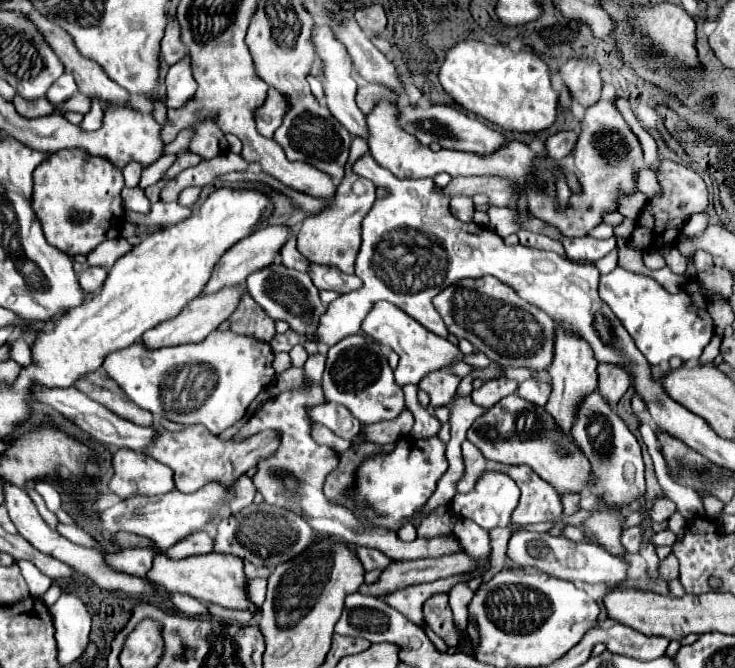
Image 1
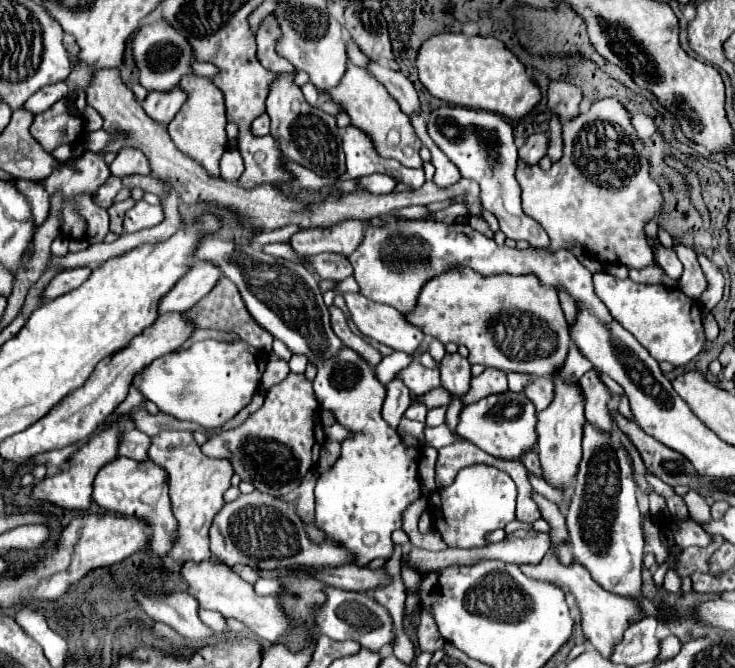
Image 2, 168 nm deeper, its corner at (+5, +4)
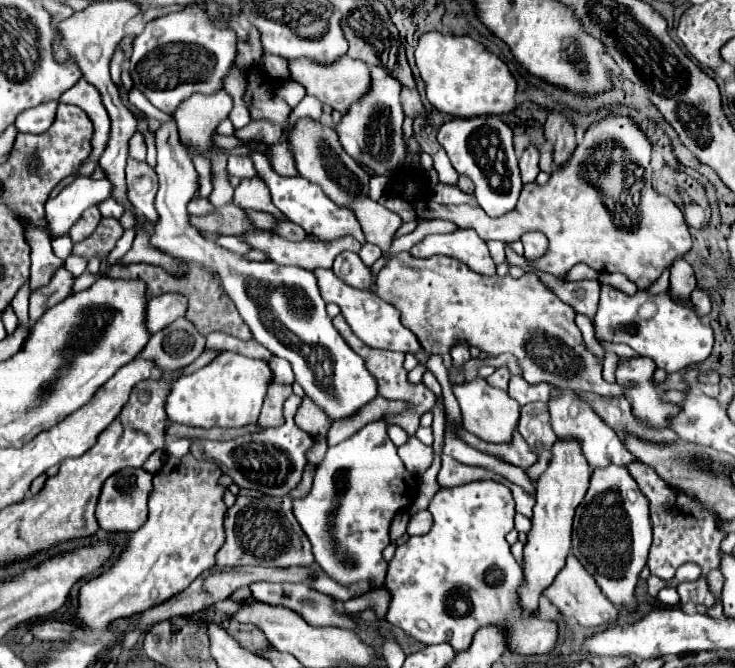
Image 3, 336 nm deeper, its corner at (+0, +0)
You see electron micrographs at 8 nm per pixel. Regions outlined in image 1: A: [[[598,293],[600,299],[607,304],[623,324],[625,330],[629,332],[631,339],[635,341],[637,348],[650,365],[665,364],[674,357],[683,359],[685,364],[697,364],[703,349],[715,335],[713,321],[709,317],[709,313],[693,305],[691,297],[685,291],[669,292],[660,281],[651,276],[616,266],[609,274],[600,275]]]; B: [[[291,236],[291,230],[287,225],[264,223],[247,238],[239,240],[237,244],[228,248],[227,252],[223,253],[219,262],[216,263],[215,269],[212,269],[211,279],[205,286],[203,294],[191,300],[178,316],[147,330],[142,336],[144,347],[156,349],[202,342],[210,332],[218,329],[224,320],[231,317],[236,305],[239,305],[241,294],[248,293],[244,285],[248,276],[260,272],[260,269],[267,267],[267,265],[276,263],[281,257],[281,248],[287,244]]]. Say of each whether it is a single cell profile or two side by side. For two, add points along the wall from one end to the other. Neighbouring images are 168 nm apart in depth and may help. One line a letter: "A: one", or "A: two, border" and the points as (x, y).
A: one
B: two, border (243, 285), (224, 286), (220, 290), (203, 294)

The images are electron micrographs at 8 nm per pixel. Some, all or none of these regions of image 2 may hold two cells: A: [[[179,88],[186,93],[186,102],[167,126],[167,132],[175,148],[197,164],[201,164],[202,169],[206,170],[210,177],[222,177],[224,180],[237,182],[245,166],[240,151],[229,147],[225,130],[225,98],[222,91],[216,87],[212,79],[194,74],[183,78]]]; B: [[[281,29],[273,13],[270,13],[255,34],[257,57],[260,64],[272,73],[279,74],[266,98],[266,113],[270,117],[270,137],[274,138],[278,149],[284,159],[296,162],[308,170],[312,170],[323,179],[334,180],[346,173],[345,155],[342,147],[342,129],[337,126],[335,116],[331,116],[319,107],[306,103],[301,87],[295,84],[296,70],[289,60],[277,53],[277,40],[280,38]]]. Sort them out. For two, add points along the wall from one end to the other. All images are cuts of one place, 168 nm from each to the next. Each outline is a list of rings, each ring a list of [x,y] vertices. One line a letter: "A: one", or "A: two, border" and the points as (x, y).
A: two, border (229, 148), (223, 153), (219, 161), (221, 176)
B: one

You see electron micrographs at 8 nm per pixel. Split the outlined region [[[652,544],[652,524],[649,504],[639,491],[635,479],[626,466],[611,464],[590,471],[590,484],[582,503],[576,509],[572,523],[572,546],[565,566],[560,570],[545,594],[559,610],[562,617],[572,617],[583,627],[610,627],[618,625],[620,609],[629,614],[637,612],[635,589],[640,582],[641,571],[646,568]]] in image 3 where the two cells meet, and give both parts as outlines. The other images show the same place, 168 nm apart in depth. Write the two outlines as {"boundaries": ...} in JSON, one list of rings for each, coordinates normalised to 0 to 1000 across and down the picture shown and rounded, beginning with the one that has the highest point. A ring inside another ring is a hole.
{"boundaries":[[[[838,695],[805,702],[799,738],[781,769],[776,828],[781,829],[797,856],[810,865],[820,891],[841,912],[852,913],[856,919],[868,915],[864,882],[869,876],[872,855],[879,850],[886,814],[887,784],[882,749],[869,735],[869,728],[856,710],[856,702]]],[[[773,829],[769,847],[762,853],[761,861],[755,864],[751,874],[743,880],[741,889],[761,913],[765,924],[778,924],[793,939],[830,939],[841,936],[842,915],[841,909],[820,891],[820,885],[810,870],[810,865],[797,856],[790,841],[785,838],[781,829]]]]}

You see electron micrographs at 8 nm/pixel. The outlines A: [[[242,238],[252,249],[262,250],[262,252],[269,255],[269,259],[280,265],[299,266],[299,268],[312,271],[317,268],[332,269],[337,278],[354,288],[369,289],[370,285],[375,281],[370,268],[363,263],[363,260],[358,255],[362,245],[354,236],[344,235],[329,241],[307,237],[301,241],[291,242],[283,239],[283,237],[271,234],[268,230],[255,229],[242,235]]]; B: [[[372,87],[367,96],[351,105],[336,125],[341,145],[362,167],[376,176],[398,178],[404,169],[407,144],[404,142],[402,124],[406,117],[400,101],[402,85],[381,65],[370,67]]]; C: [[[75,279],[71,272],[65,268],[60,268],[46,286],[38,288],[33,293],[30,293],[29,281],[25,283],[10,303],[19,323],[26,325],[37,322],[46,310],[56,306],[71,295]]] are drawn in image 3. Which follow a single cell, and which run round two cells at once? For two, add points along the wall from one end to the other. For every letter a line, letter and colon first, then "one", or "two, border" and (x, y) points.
A: two, border (357, 253), (350, 250), (341, 251), (332, 261), (332, 268)
B: one
C: two, border (30, 293), (27, 302), (27, 320), (29, 323)

